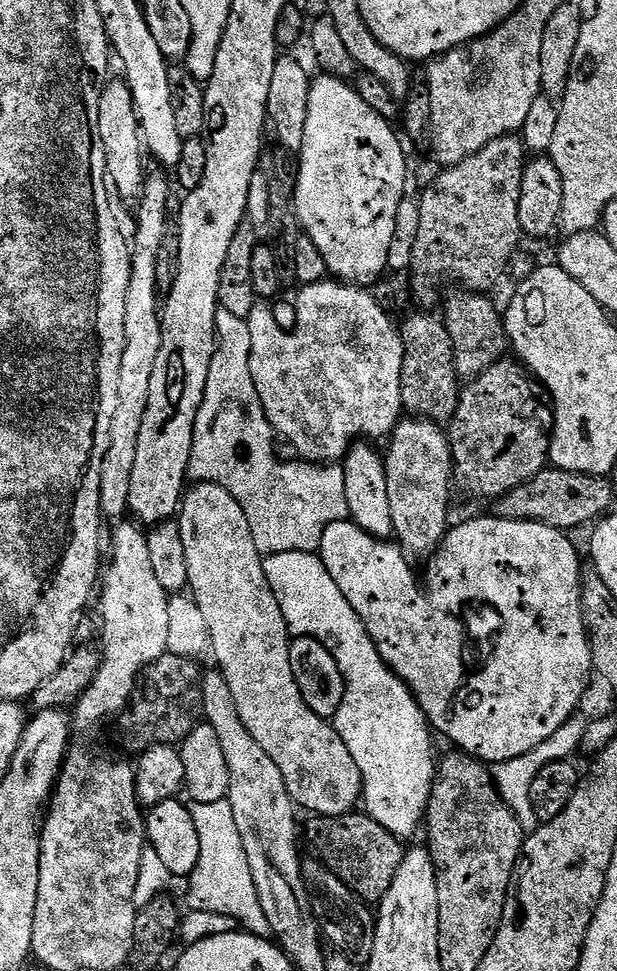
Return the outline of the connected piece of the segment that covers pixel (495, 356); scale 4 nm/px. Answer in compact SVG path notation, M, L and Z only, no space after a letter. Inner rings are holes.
M467 290L453 292L456 293L448 301L443 301L445 304L442 319L450 334L456 375L460 378L475 378L490 370L490 366L505 359L509 342L508 333L504 330L504 317L501 309L496 309L488 301L487 295Z

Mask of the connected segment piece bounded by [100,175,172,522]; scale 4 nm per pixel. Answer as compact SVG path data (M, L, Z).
M149 175L138 197L140 209L136 212L136 237L130 240L132 273L130 286L126 290L126 346L122 350L122 363L118 369L118 402L114 405L114 418L110 418L110 442L102 458L100 475L100 515L105 521L121 521L128 512L130 474L134 474L134 461L138 455L138 433L142 430L142 414L146 414L150 400L154 362L158 362L158 350L162 350L155 268L156 255L170 230L166 222L171 196L166 177Z

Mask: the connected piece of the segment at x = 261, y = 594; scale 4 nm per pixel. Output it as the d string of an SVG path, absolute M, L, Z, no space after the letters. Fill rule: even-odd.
M196 482L185 491L184 499L180 501L178 523L182 547L186 550L190 595L202 609L206 626L210 626L210 652L216 655L215 667L226 678L230 694L234 694L234 706L238 706L238 714L246 730L254 734L254 742L258 742L258 746L270 754L274 766L282 770L286 790L297 807L317 816L342 816L353 811L363 795L360 772L352 766L354 758L346 750L346 742L342 742L335 727L327 719L319 717L303 700L291 670L288 623L286 618L282 618L282 610L278 606L278 598L274 598L274 590L270 590L270 582L266 582L264 557L260 555L258 546L254 546L254 534L242 506L238 506L230 490L217 484ZM343 776L352 784L332 784L332 779L340 780Z

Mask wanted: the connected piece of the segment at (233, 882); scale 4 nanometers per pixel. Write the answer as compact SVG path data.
M227 800L193 803L191 805L194 827L198 830L198 866L192 871L192 893L188 900L198 911L213 911L237 920L239 927L254 936L272 936L270 918L258 902L258 890L254 886L254 874L250 874L250 862L246 862L246 850L242 850L242 838L234 823L234 810Z

